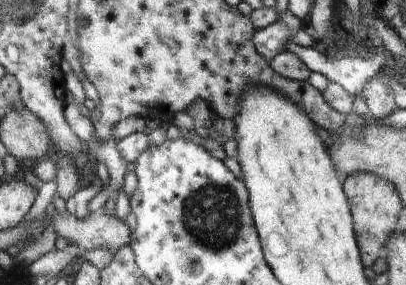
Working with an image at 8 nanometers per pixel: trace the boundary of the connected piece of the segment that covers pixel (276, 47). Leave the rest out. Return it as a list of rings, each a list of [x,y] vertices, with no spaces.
[[[278,20],[264,29],[259,29],[253,39],[253,45],[256,47],[256,51],[259,51],[260,55],[269,62],[280,51],[284,51],[284,45],[288,41],[292,42],[294,35],[296,33],[292,34],[288,27],[281,20]]]

